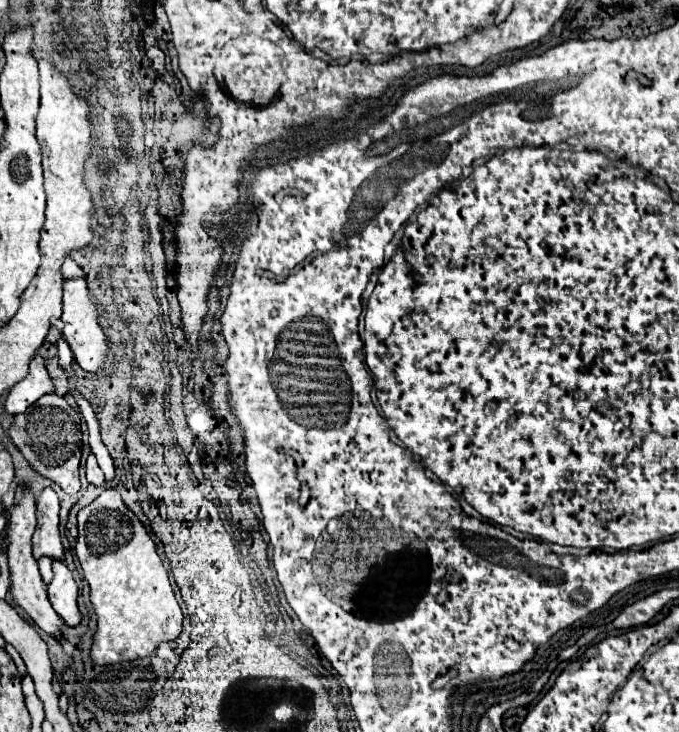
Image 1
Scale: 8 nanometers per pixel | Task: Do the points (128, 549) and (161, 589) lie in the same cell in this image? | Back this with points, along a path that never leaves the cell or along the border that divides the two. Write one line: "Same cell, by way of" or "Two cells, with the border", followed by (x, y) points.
Same cell, by way of (161, 588)

